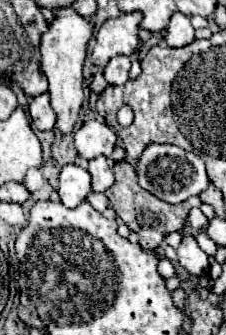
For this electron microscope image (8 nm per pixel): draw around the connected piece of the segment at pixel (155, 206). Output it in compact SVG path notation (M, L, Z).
M117 161L113 165L113 173L115 173L115 183L113 183L113 187L109 187L105 191L105 195L111 201L117 215L127 223L127 227L139 235L139 245L147 251L155 251L159 247L159 243L165 239L165 235L169 235L171 231L181 231L189 209L201 205L199 197L183 201L179 205L171 205L171 203L163 203L161 199L155 199L155 195L151 195L149 191L143 191L143 187L139 187L137 173L135 173L133 165L127 161Z

